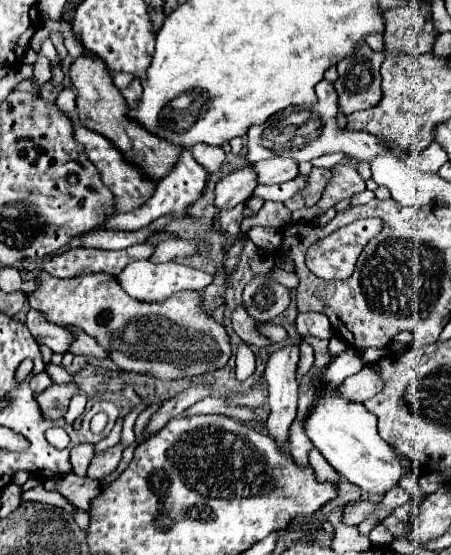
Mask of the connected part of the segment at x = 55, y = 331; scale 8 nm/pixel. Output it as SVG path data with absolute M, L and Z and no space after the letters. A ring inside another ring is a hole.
M29 310L25 324L31 330L35 340L39 340L41 344L47 344L53 352L59 352L59 354L69 352L69 346L75 340L73 330L69 330L65 326L55 326L51 322L45 322L45 318L41 318L41 314L37 314L35 310Z

